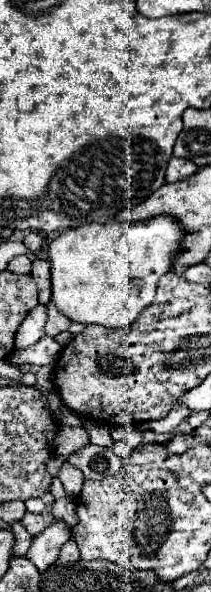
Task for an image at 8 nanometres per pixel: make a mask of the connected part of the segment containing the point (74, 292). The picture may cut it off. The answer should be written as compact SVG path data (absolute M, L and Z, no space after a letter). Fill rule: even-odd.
M153 217L137 223L87 223L61 233L49 243L53 305L81 325L129 327L153 303L157 281L171 271L183 235L179 221L173 217Z

